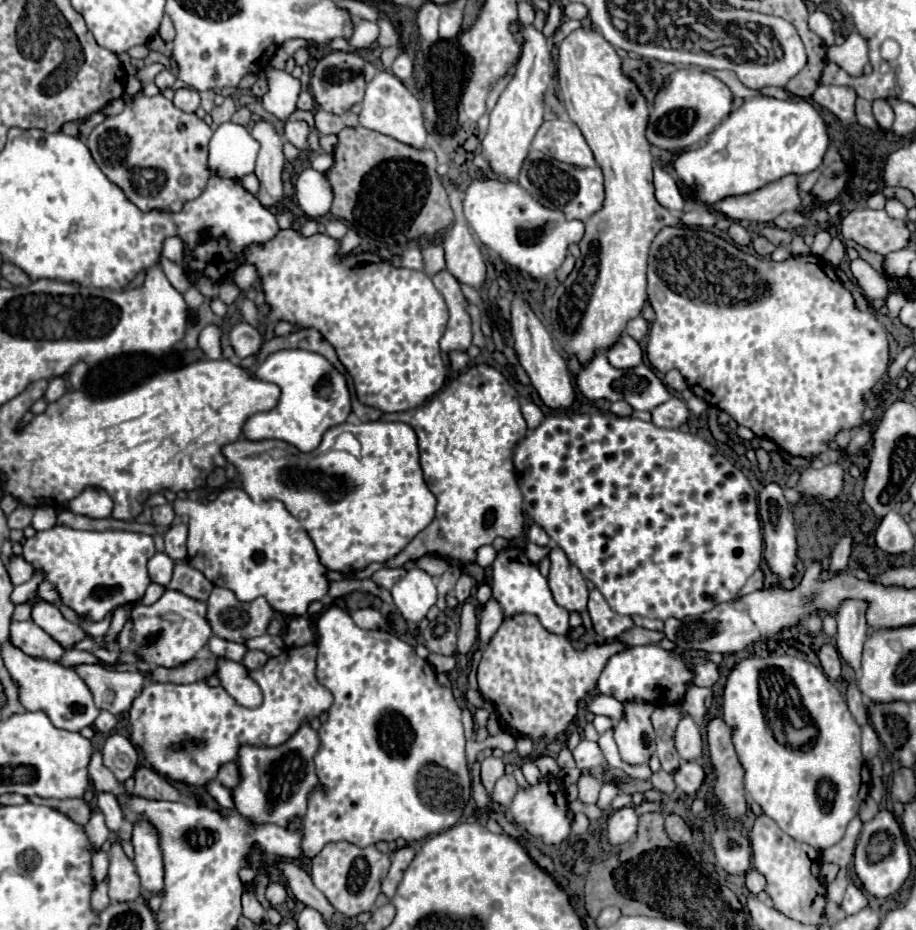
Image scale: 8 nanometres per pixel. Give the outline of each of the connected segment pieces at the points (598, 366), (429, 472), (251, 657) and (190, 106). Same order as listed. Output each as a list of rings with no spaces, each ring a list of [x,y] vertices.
[[[600,353],[600,355],[594,355],[592,363],[588,363],[588,367],[580,367],[576,363],[576,359],[568,359],[568,367],[570,371],[574,373],[574,381],[576,385],[580,387],[582,395],[588,397],[590,401],[596,401],[596,399],[608,399],[608,401],[626,401],[630,403],[634,409],[638,411],[652,411],[654,407],[666,403],[670,399],[670,393],[666,389],[666,385],[658,379],[658,375],[646,367],[646,365],[638,365],[634,369],[616,369],[608,363],[606,355]]]
[[[472,365],[468,371],[454,377],[428,403],[418,409],[400,413],[398,419],[412,425],[418,435],[424,479],[430,491],[436,495],[438,505],[434,521],[426,529],[422,529],[398,557],[386,561],[388,567],[402,567],[406,561],[418,559],[426,553],[440,557],[442,553],[446,553],[448,559],[470,563],[476,559],[478,547],[492,543],[496,537],[518,537],[524,533],[522,493],[518,487],[518,477],[514,473],[516,469],[512,463],[512,451],[516,443],[526,437],[528,429],[520,413],[518,393],[500,371],[490,365]]]
[[[248,651],[248,655],[244,657],[242,663],[244,663],[250,671],[254,671],[254,669],[264,667],[266,661],[268,661],[268,655],[266,655],[266,653],[262,653],[262,651]]]
[[[178,89],[174,95],[174,105],[186,113],[194,113],[200,107],[200,95],[196,89]]]

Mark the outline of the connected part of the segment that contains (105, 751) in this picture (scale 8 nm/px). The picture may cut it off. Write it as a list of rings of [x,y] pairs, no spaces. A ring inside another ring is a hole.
[[[118,733],[110,735],[102,747],[102,755],[104,755],[104,765],[114,773],[120,785],[124,785],[126,779],[138,767],[136,747],[124,735]]]

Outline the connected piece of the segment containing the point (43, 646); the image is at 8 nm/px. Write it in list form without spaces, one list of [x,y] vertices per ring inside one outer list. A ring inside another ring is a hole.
[[[12,621],[10,643],[22,653],[46,661],[58,661],[64,653],[64,649],[32,621]]]

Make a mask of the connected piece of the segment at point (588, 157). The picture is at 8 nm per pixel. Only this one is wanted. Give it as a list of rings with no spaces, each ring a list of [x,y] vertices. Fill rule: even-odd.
[[[552,119],[544,121],[532,141],[532,149],[544,151],[562,163],[570,163],[576,167],[594,167],[594,155],[580,133],[578,125],[572,121]]]

